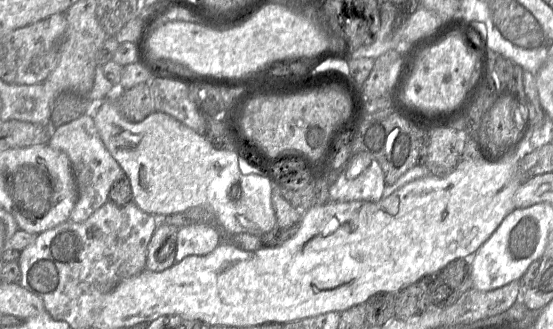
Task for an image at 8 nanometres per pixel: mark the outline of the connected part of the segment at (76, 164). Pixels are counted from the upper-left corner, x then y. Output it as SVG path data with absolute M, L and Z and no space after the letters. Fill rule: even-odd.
M85 113L69 123L56 127L49 139L49 145L69 158L78 191L78 198L69 219L73 222L83 222L109 200L113 184L126 175L104 145L92 113Z

